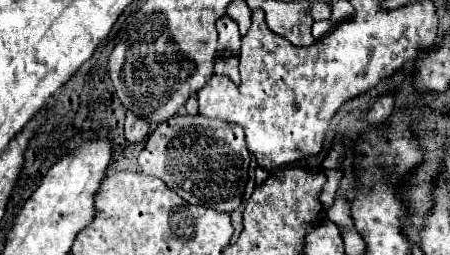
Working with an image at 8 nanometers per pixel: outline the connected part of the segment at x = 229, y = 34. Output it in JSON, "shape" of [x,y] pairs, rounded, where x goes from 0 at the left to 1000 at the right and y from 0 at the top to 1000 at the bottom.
{"shape":[[[496,63],[482,78],[482,125],[487,125],[487,180],[478,220],[478,290],[496,290],[518,314],[518,329],[531,322],[531,196],[536,196],[536,141],[531,102],[513,63]]]}

